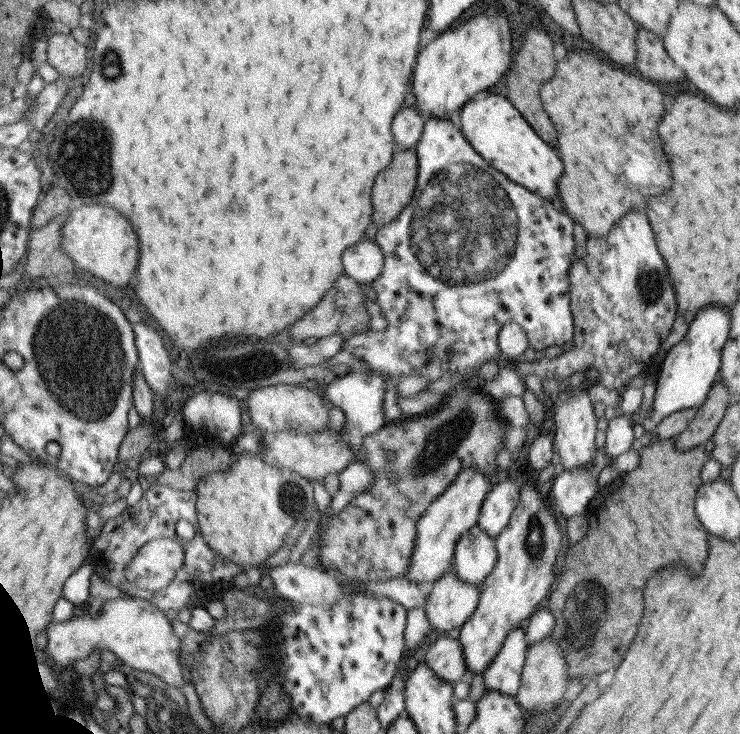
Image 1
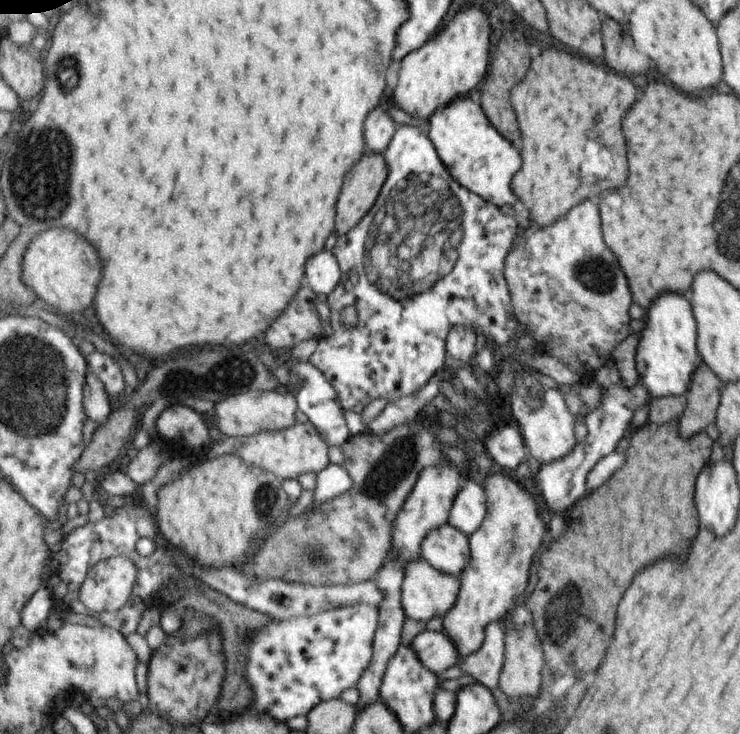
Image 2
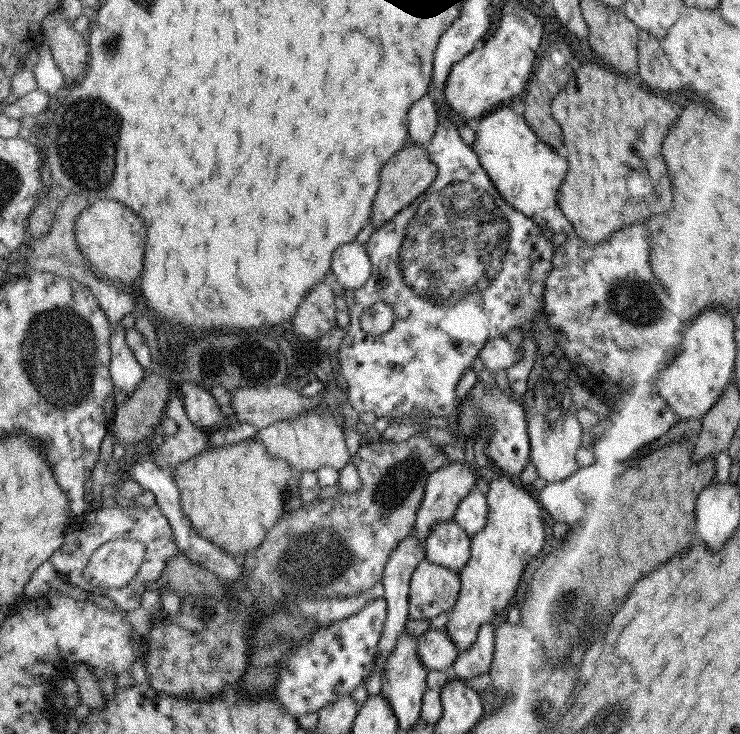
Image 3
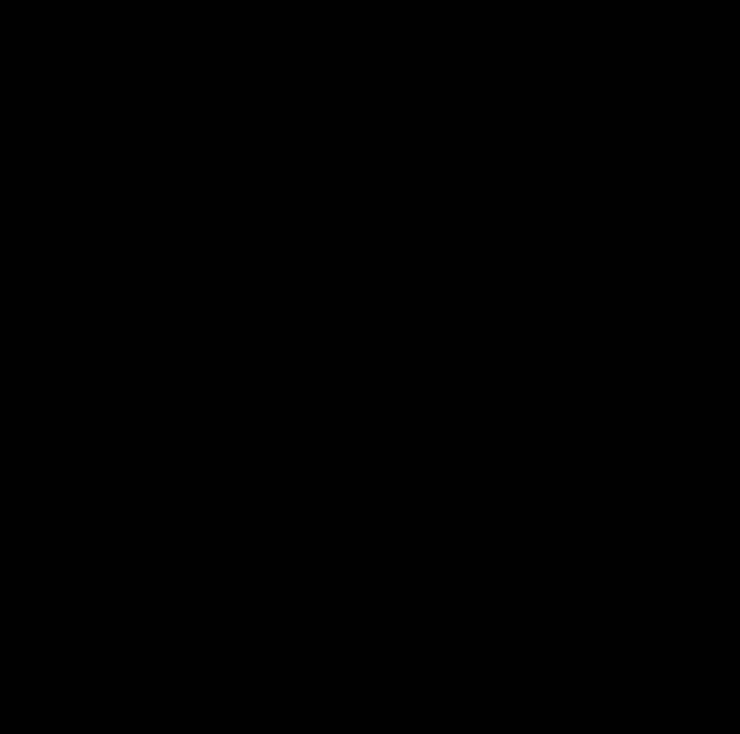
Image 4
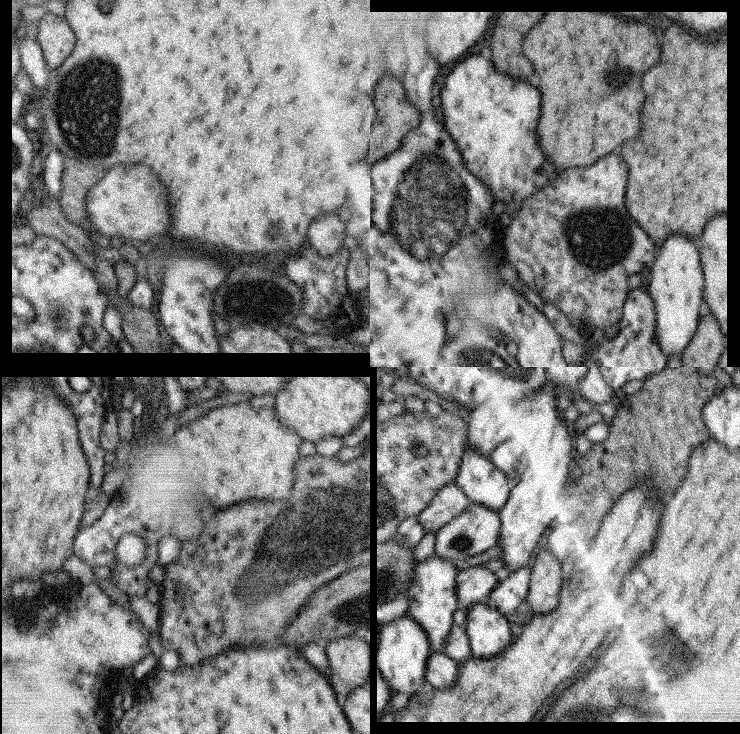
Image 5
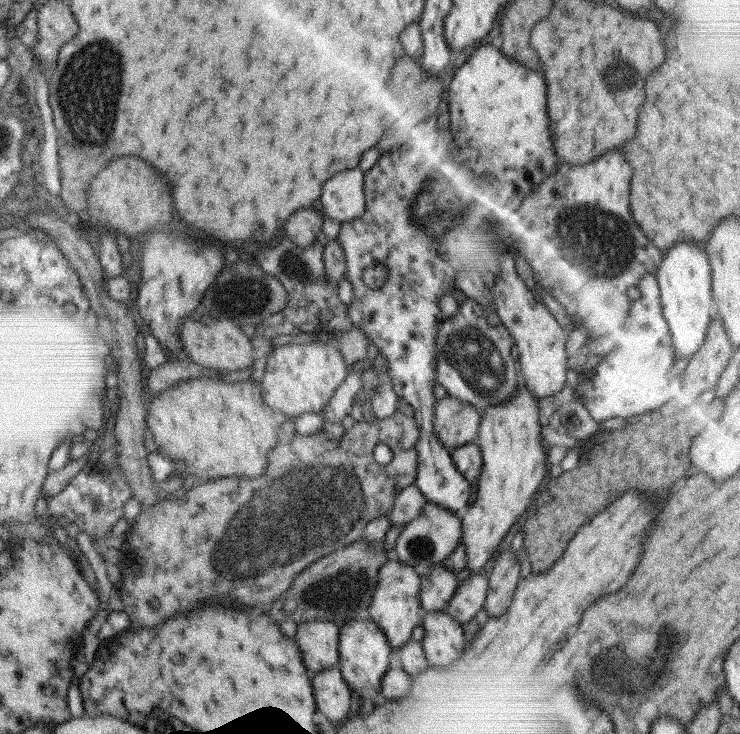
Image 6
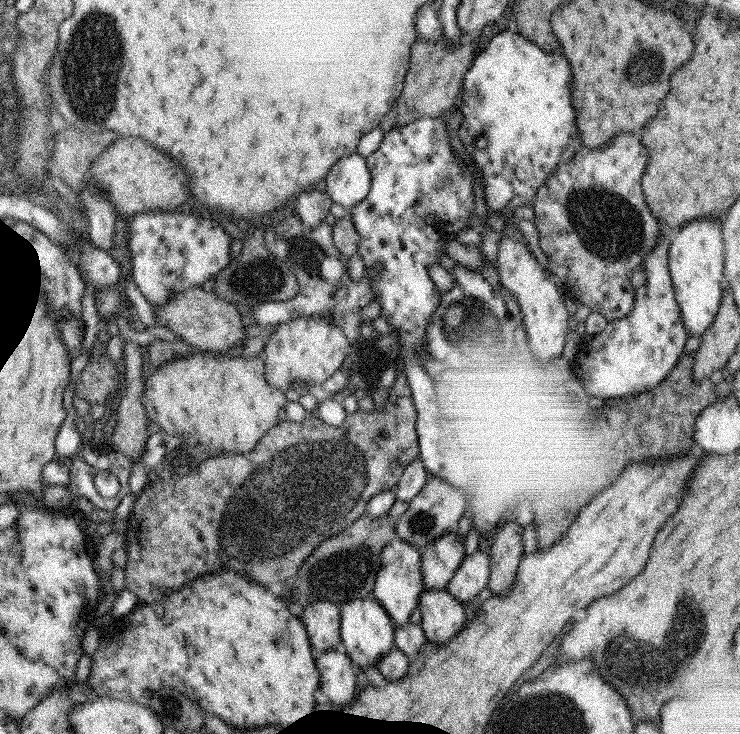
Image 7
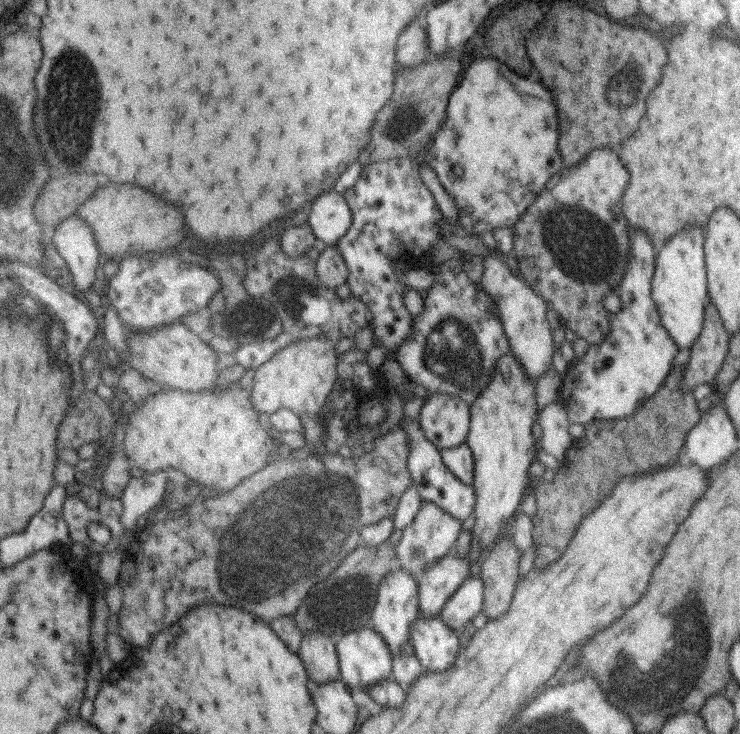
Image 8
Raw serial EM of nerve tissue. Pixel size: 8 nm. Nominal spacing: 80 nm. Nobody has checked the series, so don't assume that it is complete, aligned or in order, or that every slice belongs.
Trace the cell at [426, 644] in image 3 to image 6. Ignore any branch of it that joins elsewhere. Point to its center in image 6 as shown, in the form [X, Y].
[439, 587]

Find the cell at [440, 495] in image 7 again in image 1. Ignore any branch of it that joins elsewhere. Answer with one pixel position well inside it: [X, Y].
[451, 603]

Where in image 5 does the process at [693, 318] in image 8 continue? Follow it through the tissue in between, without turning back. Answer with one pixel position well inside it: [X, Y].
[675, 283]

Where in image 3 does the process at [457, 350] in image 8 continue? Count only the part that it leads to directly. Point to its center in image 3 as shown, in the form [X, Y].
[509, 445]

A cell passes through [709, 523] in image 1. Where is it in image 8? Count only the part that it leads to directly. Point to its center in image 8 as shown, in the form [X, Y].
[713, 440]

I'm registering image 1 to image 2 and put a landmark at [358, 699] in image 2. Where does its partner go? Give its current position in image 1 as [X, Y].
[389, 700]

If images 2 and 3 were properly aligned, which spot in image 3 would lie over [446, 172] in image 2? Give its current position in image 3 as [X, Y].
[488, 185]

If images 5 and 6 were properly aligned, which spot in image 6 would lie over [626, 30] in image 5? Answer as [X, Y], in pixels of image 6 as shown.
[627, 32]

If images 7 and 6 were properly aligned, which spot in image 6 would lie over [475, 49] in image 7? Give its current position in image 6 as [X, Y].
[463, 59]

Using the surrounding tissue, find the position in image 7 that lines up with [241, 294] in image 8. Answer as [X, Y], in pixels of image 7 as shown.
[260, 252]

